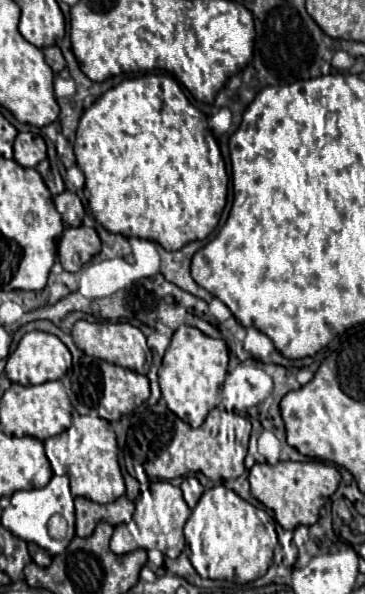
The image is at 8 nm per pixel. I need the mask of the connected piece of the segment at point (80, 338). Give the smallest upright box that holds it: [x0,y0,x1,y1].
[71,320,147,374]

